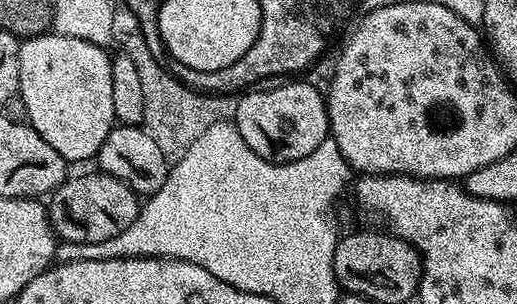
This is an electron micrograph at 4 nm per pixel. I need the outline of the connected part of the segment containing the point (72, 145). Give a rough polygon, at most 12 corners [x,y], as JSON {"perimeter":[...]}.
{"perimeter":[[21,42],[26,119],[68,163],[115,125],[112,57]]}

